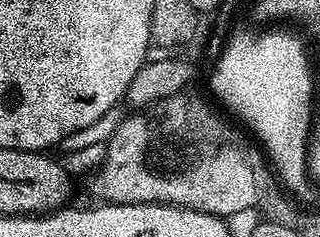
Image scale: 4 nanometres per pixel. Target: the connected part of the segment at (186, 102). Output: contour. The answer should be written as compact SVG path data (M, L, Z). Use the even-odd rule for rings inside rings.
M188 94L168 96L130 113L134 115L127 114L121 120L104 144L106 156L90 183L91 193L98 198L95 200L108 203L170 203L174 207L219 217L229 217L249 207L259 206L257 198L263 166L250 144L238 135L242 127L233 122L230 124L230 119L209 98L206 100Z

